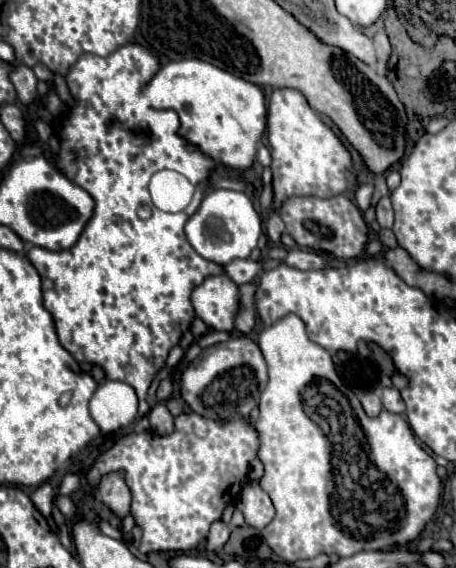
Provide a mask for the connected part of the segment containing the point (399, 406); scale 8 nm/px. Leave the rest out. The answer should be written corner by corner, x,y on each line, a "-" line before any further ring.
395,387
383,389
381,403
383,403
383,409
387,409
391,413
403,413
405,411
405,403
403,403
403,399
401,399
401,395
399,395
399,391

